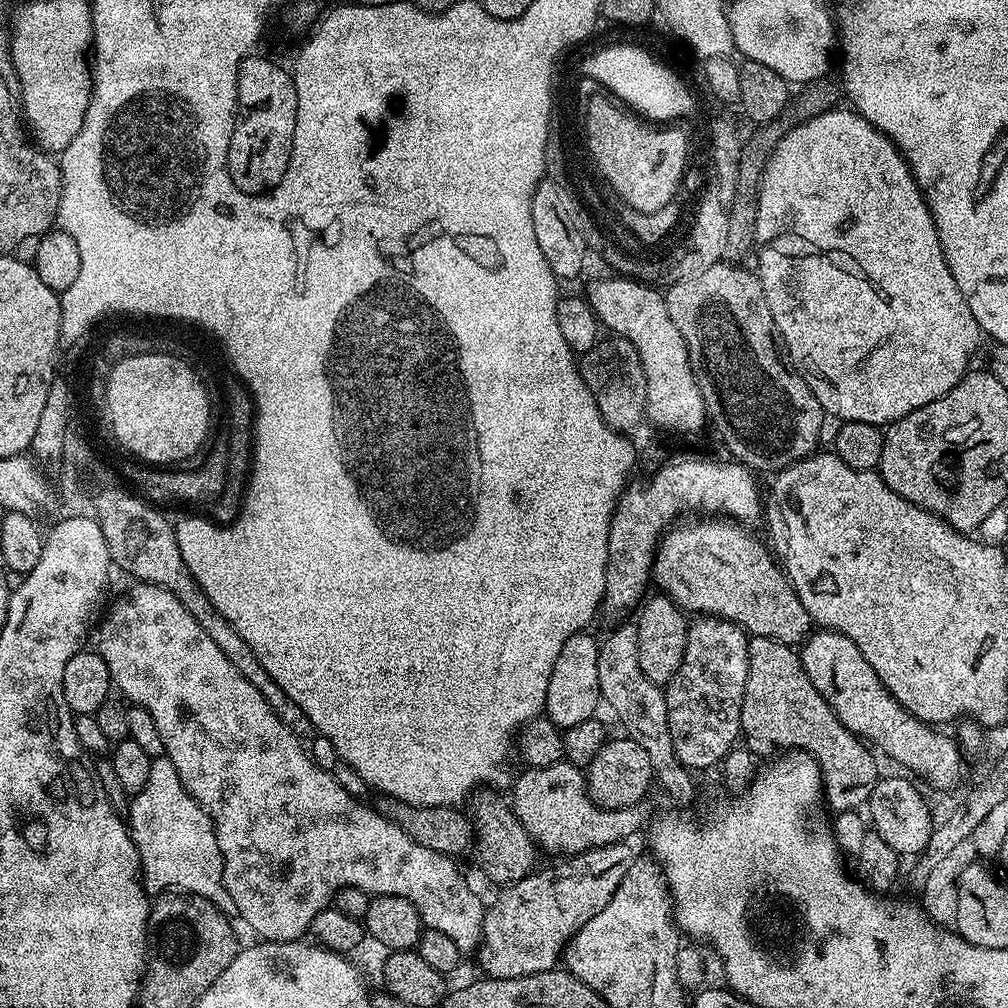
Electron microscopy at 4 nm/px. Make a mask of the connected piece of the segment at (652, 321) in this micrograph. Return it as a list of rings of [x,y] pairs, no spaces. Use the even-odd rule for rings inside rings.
[[[623,276],[597,279],[592,285],[590,303],[597,320],[609,333],[626,337],[638,350],[642,368],[648,368],[647,419],[668,432],[698,431],[708,420],[708,410],[704,407],[702,390],[698,390],[688,347],[678,326],[674,326],[674,318],[670,318],[670,310],[666,310],[663,295],[651,284],[636,288]]]

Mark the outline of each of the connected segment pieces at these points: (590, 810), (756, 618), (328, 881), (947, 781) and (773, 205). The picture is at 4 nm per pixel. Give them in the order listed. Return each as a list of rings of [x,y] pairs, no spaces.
[[[561,762],[541,768],[525,767],[520,777],[515,777],[511,785],[510,807],[515,812],[518,822],[532,835],[537,849],[548,852],[564,852],[565,857],[575,856],[577,852],[585,852],[587,848],[601,848],[611,844],[631,841],[635,832],[644,828],[644,823],[656,812],[655,795],[649,794],[633,806],[633,808],[601,808],[592,801],[588,793],[588,781],[585,773],[576,765]]]
[[[704,518],[701,524],[680,524],[684,522],[676,522],[669,527],[668,531],[660,537],[660,545],[656,547],[656,561],[652,563],[652,580],[654,581],[661,593],[666,594],[675,602],[678,608],[684,609],[688,614],[699,614],[701,617],[718,616],[722,620],[729,620],[740,625],[745,632],[758,636],[765,636],[771,640],[777,640],[789,646],[796,646],[801,643],[813,631],[814,625],[806,606],[802,606],[802,602],[798,598],[798,594],[794,590],[792,581],[788,579],[785,569],[779,563],[772,561],[772,556],[768,553],[768,548],[755,536],[752,532],[747,532],[743,523],[737,522],[731,518]]]
[[[136,582],[133,585],[133,588],[109,610],[108,617],[101,622],[94,650],[106,662],[115,691],[129,705],[147,710],[150,718],[154,718],[154,722],[158,726],[158,734],[162,734],[164,755],[170,762],[174,762],[174,770],[178,770],[178,778],[182,778],[184,791],[189,792],[208,811],[208,817],[212,820],[218,838],[218,850],[222,850],[224,885],[236,907],[236,916],[244,919],[260,935],[257,937],[261,941],[299,940],[311,929],[314,914],[329,907],[337,892],[342,891],[343,888],[357,888],[367,892],[370,897],[406,898],[420,912],[425,929],[446,934],[446,938],[450,938],[450,942],[454,942],[454,946],[458,946],[458,950],[462,954],[475,953],[480,946],[486,904],[485,901],[480,901],[479,894],[464,881],[464,876],[460,873],[459,866],[456,865],[457,861],[453,857],[419,845],[406,830],[394,822],[390,822],[382,814],[378,814],[375,807],[368,805],[367,808],[367,803],[361,802],[349,794],[331,771],[316,764],[309,749],[276,717],[274,710],[270,710],[266,698],[262,698],[262,694],[258,694],[258,690],[254,686],[250,686],[250,682],[246,682],[246,678],[242,678],[242,674],[238,674],[238,670],[234,670],[234,662],[230,662],[230,658],[226,658],[226,654],[222,654],[222,650],[218,650],[214,638],[210,638],[210,634],[206,634],[206,630],[202,630],[202,626],[198,626],[194,614],[190,614],[190,610],[186,610],[186,606],[182,606],[182,602],[174,593],[160,588],[157,584]]]
[[[816,630],[811,633],[799,645],[800,661],[806,670],[806,678],[814,682],[814,690],[826,698],[826,702],[834,710],[834,714],[846,726],[846,730],[856,733],[861,740],[867,742],[873,749],[885,752],[896,764],[901,764],[904,768],[909,768],[912,772],[917,772],[920,776],[925,776],[928,780],[933,780],[937,789],[951,789],[951,784],[955,782],[956,775],[960,772],[961,749],[957,741],[950,735],[943,736],[943,731],[937,730],[933,725],[924,724],[916,716],[911,716],[902,705],[892,697],[888,688],[880,681],[878,674],[874,674],[874,666],[862,658],[862,650],[846,638],[846,634],[841,632],[829,632],[827,630]]]
[[[837,106],[829,109],[828,112],[810,118],[808,121],[796,123],[793,129],[778,142],[775,150],[772,151],[768,165],[761,174],[759,189],[762,194],[760,196],[760,261],[758,261],[758,264],[762,266],[762,287],[768,288],[768,305],[771,312],[776,312],[778,330],[786,338],[786,348],[792,351],[794,366],[798,366],[798,370],[810,386],[810,390],[814,390],[814,398],[818,398],[818,402],[823,406],[829,417],[837,416],[837,421],[840,422],[853,420],[854,422],[870,422],[871,424],[887,426],[893,424],[896,420],[901,420],[906,414],[910,414],[914,410],[942,398],[942,394],[949,392],[965,376],[970,368],[968,363],[971,362],[972,355],[975,354],[980,340],[982,341],[982,333],[978,322],[974,322],[974,314],[970,314],[970,306],[966,306],[966,298],[962,298],[962,290],[958,290],[958,282],[954,282],[954,274],[950,274],[950,266],[946,266],[946,254],[942,254],[942,242],[938,238],[938,230],[932,217],[932,211],[928,208],[924,196],[920,193],[918,182],[912,177],[912,168],[904,160],[903,152],[896,147],[895,142],[885,132],[879,132],[873,124],[866,122],[866,118],[862,118],[848,106]]]

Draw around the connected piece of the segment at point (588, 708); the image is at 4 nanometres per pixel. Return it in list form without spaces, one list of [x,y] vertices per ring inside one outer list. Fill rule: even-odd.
[[[588,630],[574,632],[570,638],[566,638],[562,654],[558,654],[558,662],[554,662],[550,686],[546,686],[544,712],[561,730],[593,719],[597,715],[596,707],[602,704],[598,680],[600,645],[597,637],[592,637],[590,633]]]

